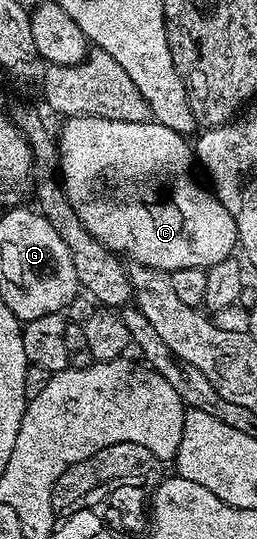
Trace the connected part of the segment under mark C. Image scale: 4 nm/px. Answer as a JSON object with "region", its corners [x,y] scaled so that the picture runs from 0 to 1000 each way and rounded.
{"region":[[[268,215],[245,224],[249,232],[233,237],[226,250],[226,273],[233,276],[233,332],[249,336],[249,358],[304,404],[319,404],[319,419],[366,434],[381,449],[409,453],[432,468],[502,475],[502,484],[611,497],[646,506],[712,497],[786,497],[813,499],[848,486],[891,481],[907,473],[903,466],[922,466],[926,447],[918,442],[918,421],[911,404],[895,404],[895,390],[856,378],[856,369],[840,365],[805,347],[794,349],[747,328],[747,304],[755,312],[755,282],[712,250],[646,234],[603,226],[556,230],[553,226],[459,226],[428,219],[393,215]]]}

